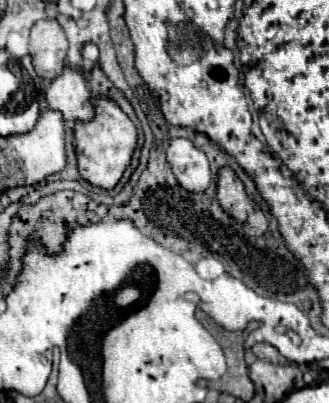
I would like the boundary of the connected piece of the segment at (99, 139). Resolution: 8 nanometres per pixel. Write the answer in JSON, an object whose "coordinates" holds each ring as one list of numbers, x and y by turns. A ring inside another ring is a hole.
{"coordinates":[[95,96,91,102,95,106,95,118,89,122,75,122,75,152,79,174,93,186,109,190,121,180,125,168,131,162,131,156,137,148,137,128,113,100]]}

